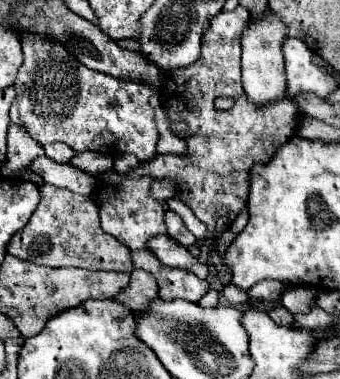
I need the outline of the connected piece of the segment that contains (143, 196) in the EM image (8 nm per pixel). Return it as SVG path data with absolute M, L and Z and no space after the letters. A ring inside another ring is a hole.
M125 176L119 184L101 184L97 188L97 196L101 200L99 204L99 216L101 216L101 228L115 236L121 244L125 244L131 252L135 250L147 250L147 242L153 236L167 234L165 230L165 208L159 200L151 196L151 178L137 176L129 178Z

